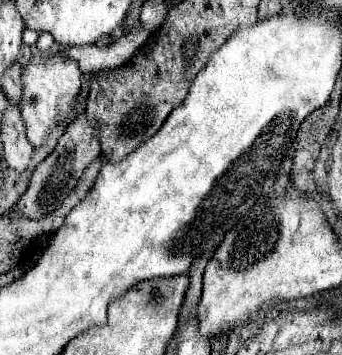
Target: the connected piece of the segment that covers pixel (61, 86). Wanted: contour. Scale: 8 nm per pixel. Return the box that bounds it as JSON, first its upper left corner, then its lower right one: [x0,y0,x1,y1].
[21,56,81,148]

